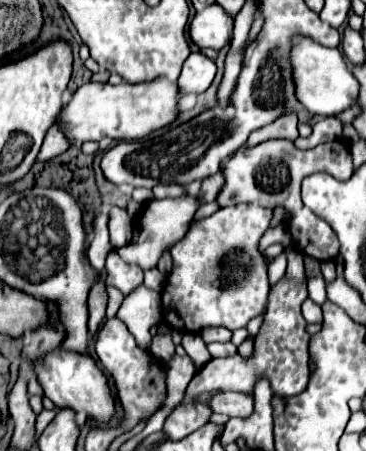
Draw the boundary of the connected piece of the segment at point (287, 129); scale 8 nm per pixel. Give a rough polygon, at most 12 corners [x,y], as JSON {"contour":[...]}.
{"contour":[[289,113],[255,129],[245,145],[267,139],[291,139],[297,133],[297,113]]}

